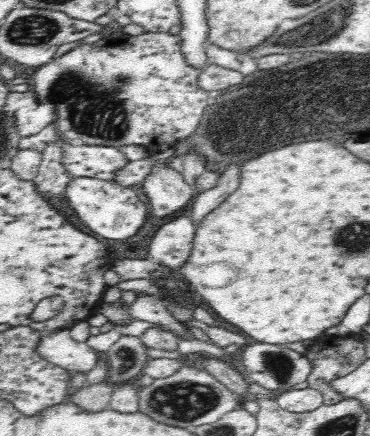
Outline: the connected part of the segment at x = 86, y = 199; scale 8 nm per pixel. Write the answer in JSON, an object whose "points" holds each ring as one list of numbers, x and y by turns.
{"points":[[88,177,73,178,64,191,64,195,68,198,78,217,96,235,106,239,116,239,116,241,134,237,140,231,140,227,146,223,146,217,148,217,146,201,138,196,139,193,135,187,122,187,114,181,103,181]]}

